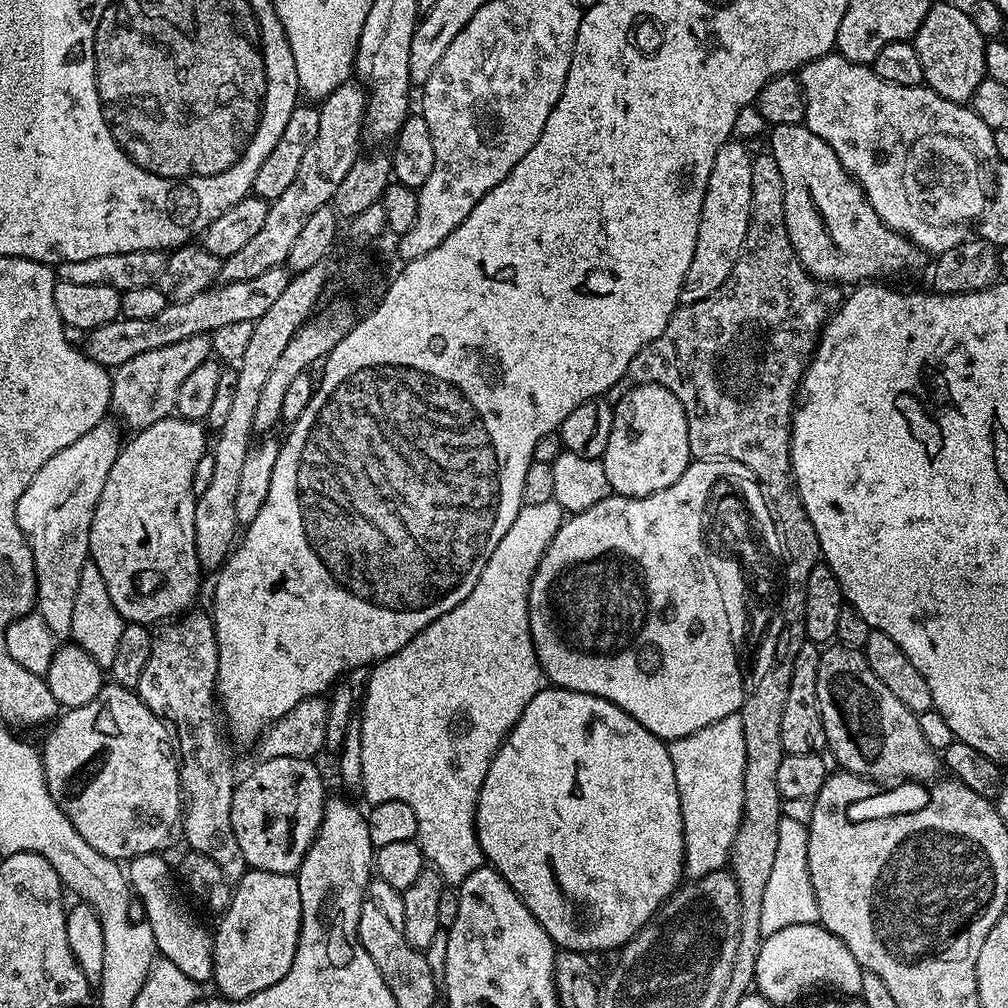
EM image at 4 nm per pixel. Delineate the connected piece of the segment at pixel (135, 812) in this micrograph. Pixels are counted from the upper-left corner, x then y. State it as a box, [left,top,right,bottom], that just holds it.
[42,682,184,862]

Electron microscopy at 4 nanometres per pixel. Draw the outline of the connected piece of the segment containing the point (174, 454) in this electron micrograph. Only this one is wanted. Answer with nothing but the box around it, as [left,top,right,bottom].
[88,414,210,626]

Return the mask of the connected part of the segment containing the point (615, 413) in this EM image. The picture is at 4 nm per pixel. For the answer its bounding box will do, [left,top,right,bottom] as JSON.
[602,384,692,496]

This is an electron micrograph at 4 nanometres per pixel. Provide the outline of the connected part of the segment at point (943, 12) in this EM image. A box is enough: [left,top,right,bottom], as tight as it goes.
[914,2,986,105]

